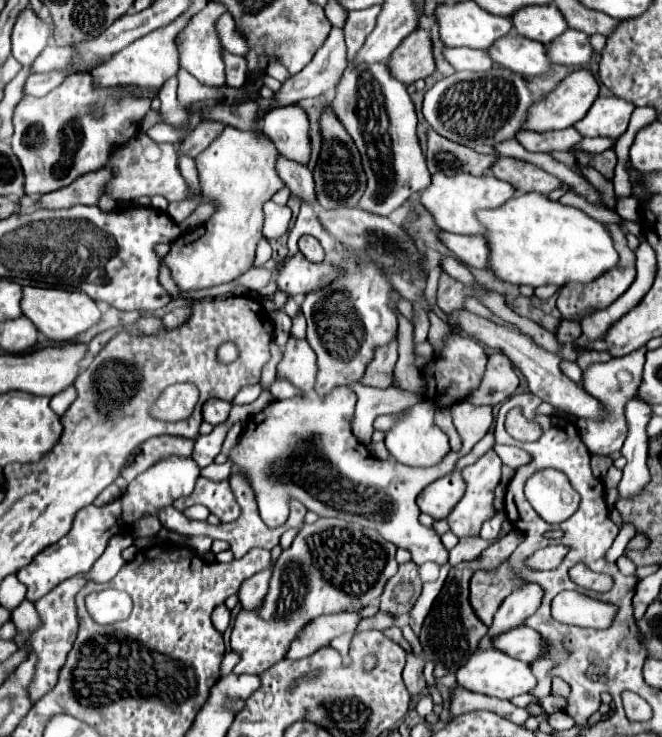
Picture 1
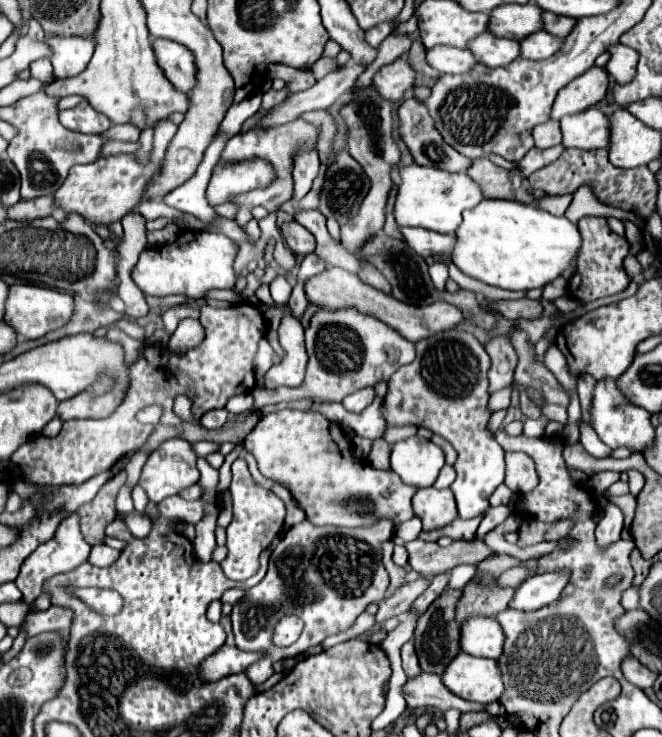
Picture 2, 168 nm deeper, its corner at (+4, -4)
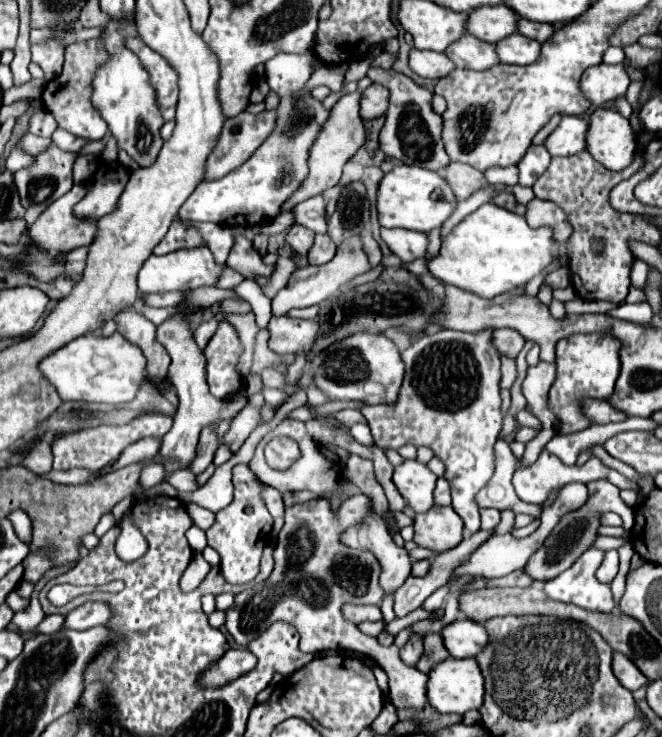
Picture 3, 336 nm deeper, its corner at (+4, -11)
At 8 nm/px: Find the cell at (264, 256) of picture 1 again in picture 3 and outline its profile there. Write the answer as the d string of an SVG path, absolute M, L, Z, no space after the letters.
M227 267L217 282L217 287L222 289L232 289L240 284L244 278L237 271Z

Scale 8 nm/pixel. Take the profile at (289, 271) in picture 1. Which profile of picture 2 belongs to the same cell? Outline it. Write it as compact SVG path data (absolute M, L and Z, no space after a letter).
M328 267L324 273L308 279L306 281L306 297L308 297L308 301L312 301L312 303L316 303L320 307L328 307L328 309L354 307L360 313L372 315L372 317L380 319L382 323L390 325L392 329L396 329L402 337L406 337L412 343L416 343L416 341L420 341L424 337L436 335L440 331L454 329L456 323L460 323L460 319L462 319L460 309L454 307L454 305L450 305L450 303L436 301L436 303L424 305L424 307L408 305L408 303L396 301L392 295L386 295L386 293L382 293L382 291L378 291L378 289L362 283L354 273L348 273L348 271L338 269L338 267Z

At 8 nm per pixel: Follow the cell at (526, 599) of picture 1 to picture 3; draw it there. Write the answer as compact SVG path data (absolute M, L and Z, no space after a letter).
M588 550L560 576L544 582L544 592L548 598L558 602L570 602L584 610L612 612L614 600L608 584L600 584L594 576L596 568L604 558L602 550Z

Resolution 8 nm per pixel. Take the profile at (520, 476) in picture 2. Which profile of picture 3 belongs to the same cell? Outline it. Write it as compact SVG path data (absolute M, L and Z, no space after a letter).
M542 450L540 458L532 466L528 466L528 468L516 468L512 484L514 484L516 494L524 502L542 504L552 488L562 488L568 482L584 482L586 484L586 482L592 482L592 480L608 480L608 482L616 484L618 488L636 488L636 484L630 482L630 480L626 480L618 470L604 466L604 462L600 458L590 458L584 466L566 466L566 464L562 464L562 460L558 456L550 454L548 450Z

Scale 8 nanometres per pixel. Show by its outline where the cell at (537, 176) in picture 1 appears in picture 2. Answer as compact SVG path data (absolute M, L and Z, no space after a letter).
M478 159L478 161L472 161L466 173L480 185L484 197L534 203L534 195L524 185L524 179L520 177L518 169L504 171L488 159Z

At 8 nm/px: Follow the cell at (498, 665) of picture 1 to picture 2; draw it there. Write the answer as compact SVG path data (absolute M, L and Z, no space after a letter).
M458 653L442 673L442 683L458 697L476 703L498 701L504 685L494 659Z

